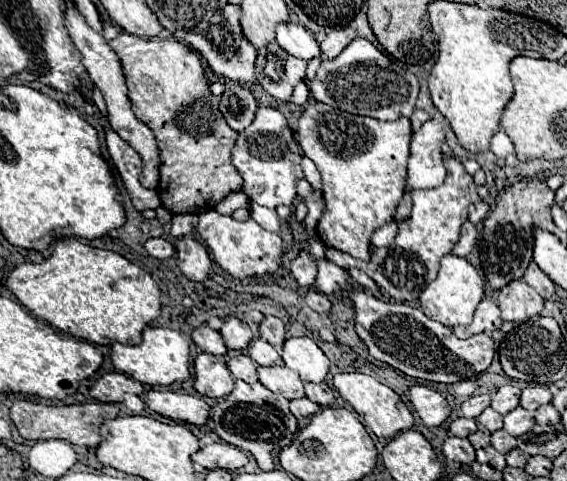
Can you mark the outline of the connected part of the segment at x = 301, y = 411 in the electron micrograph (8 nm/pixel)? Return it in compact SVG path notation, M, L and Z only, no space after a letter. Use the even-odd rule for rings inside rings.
M303 397L290 401L290 411L296 417L310 417L310 415L320 411L320 405L316 405L310 399Z

